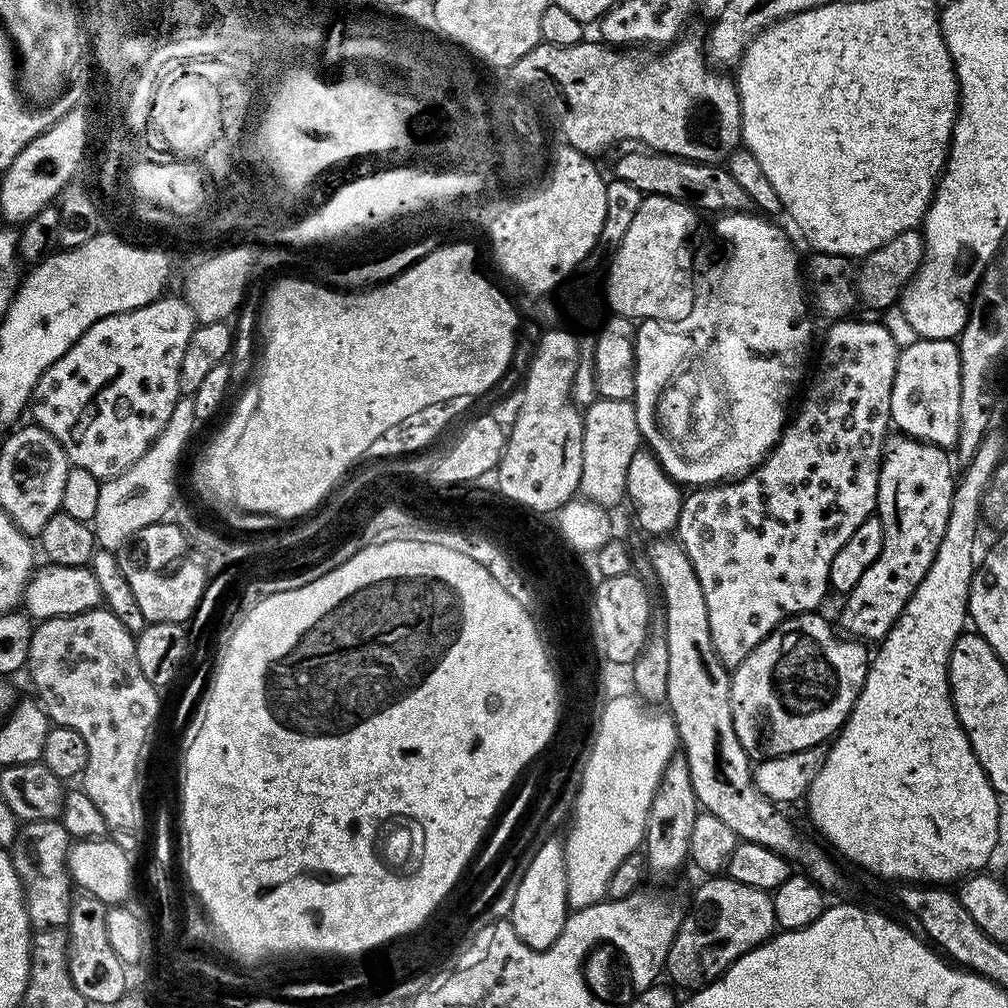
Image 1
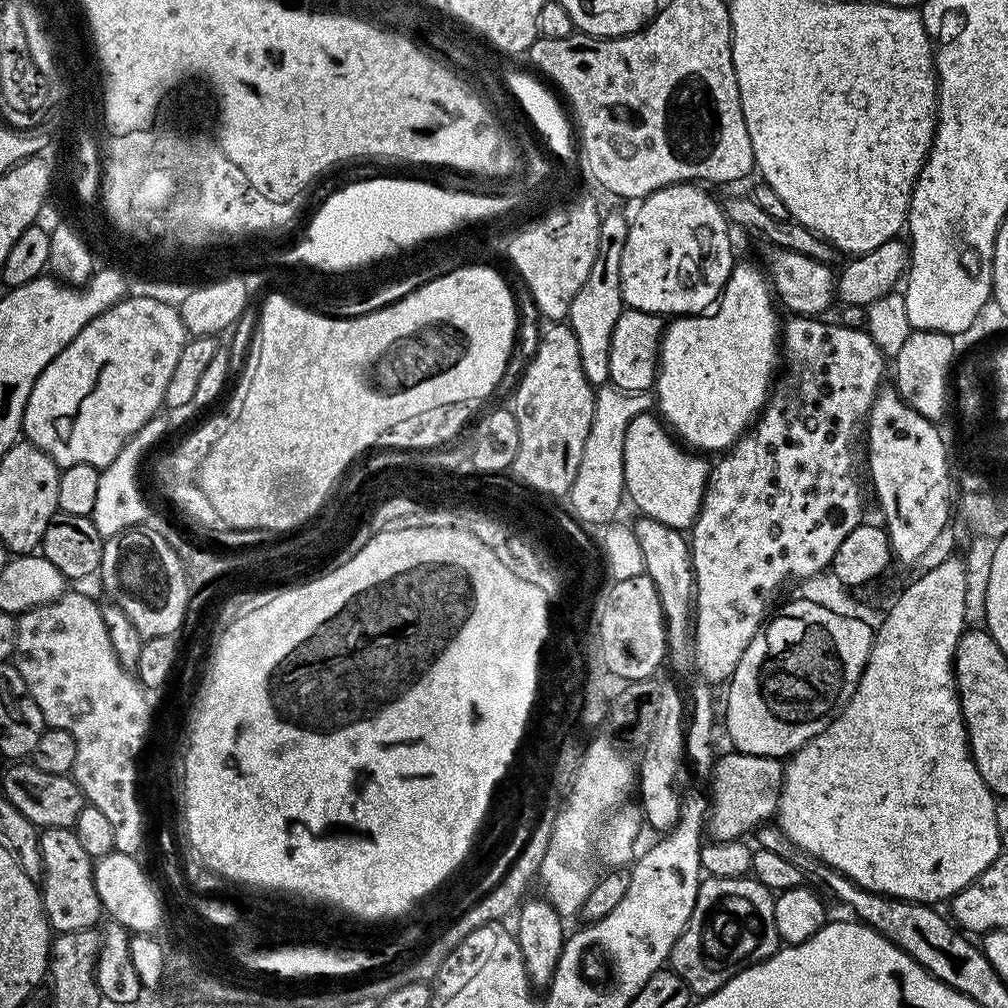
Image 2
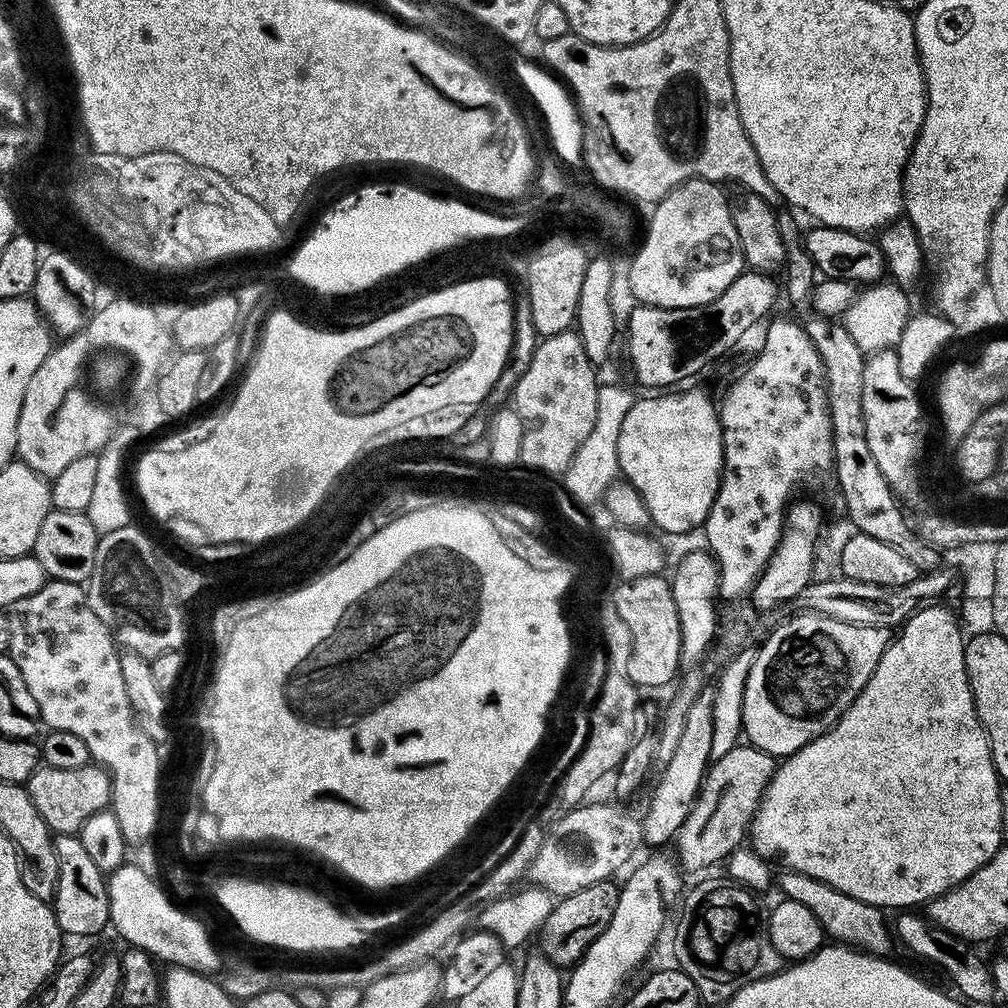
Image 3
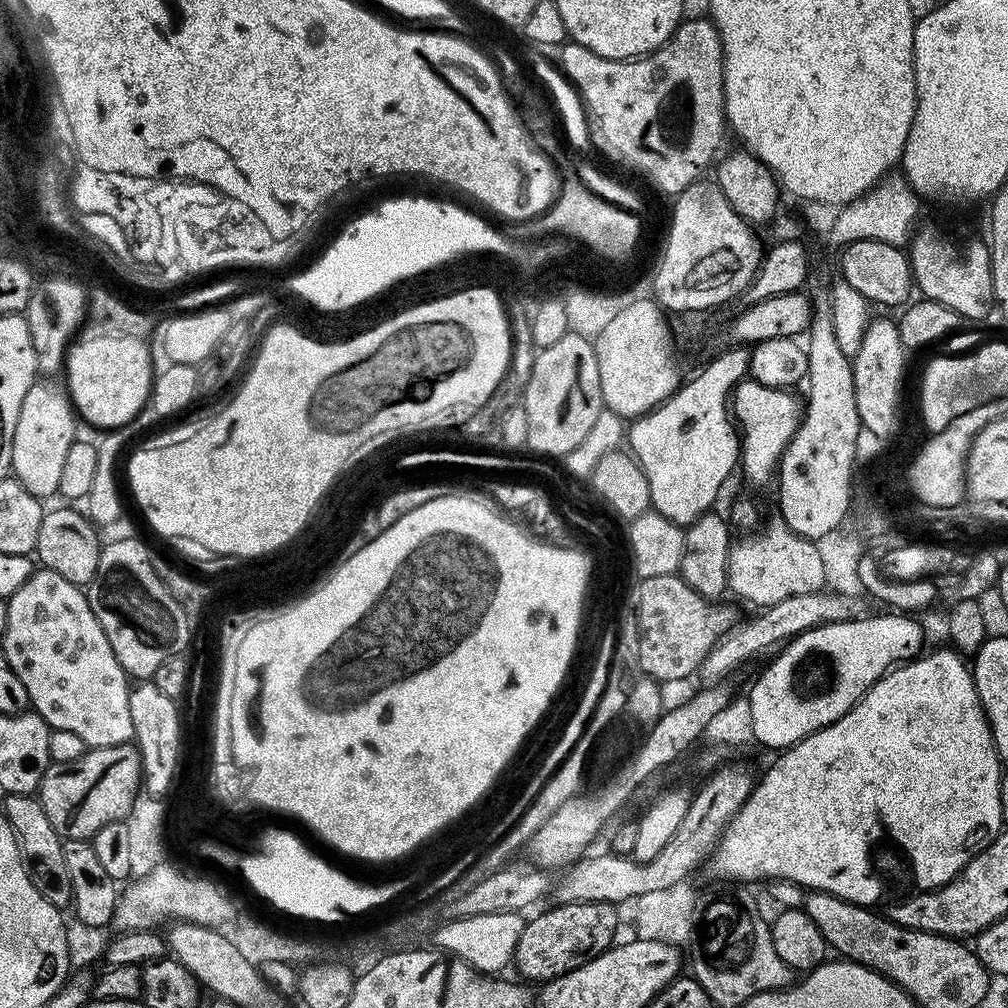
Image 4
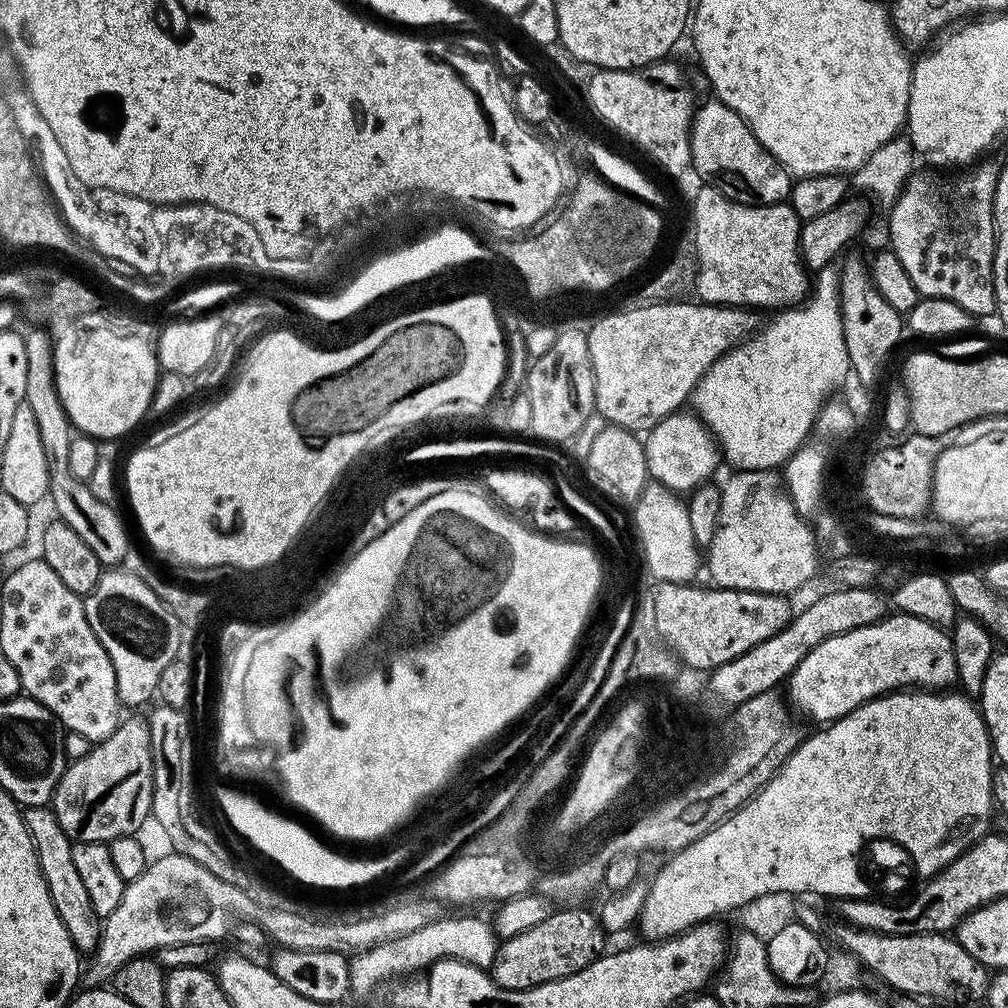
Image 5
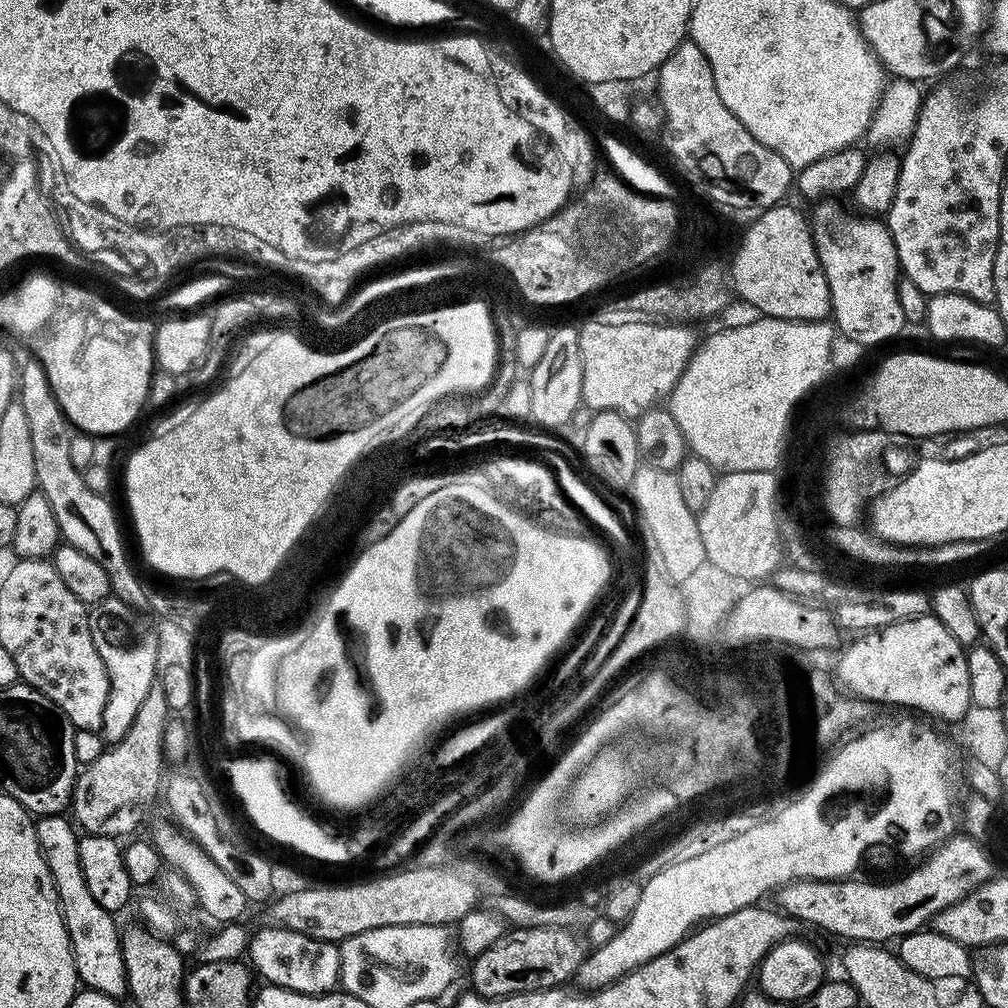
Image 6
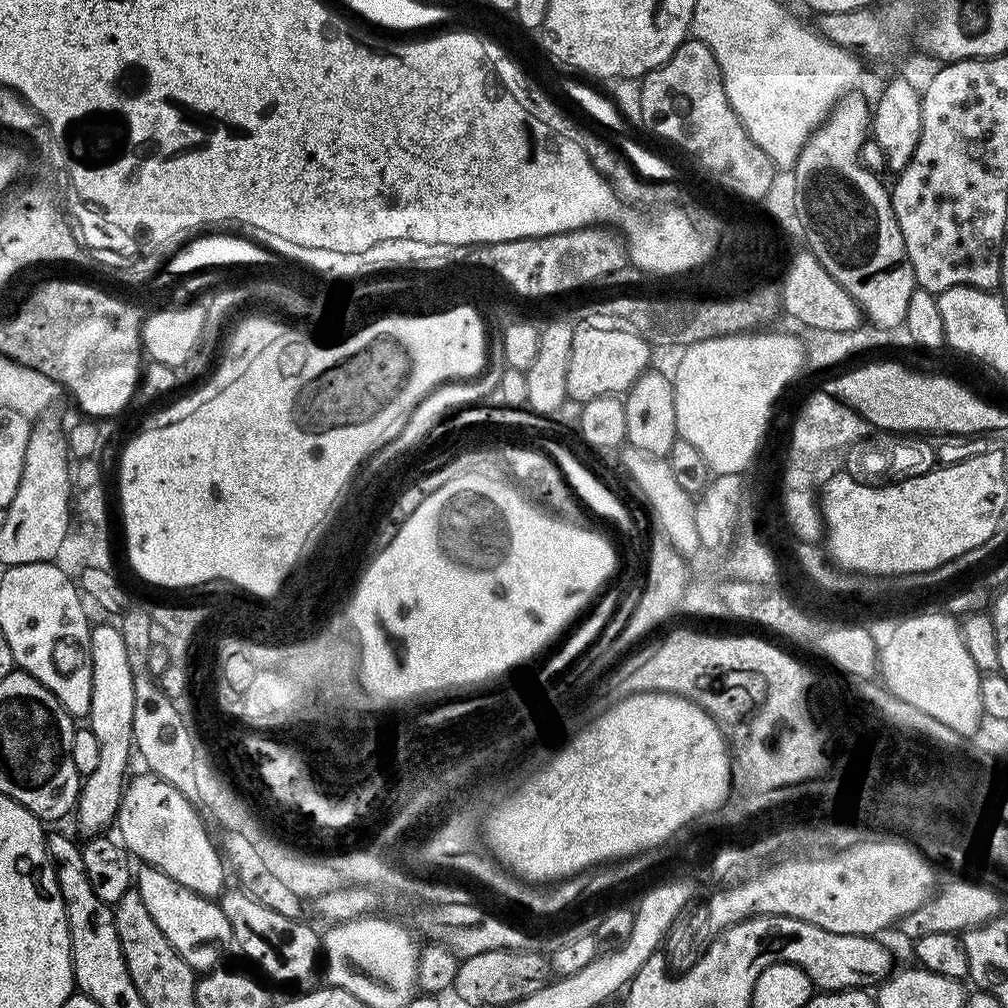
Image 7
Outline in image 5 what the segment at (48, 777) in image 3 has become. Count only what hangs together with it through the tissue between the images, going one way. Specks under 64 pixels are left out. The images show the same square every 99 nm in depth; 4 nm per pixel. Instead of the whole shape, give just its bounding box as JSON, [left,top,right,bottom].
[51,714,154,844]

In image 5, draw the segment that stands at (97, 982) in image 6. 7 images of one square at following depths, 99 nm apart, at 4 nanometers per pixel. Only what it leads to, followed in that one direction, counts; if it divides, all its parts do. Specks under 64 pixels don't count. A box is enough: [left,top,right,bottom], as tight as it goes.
[23,807,102,949]

